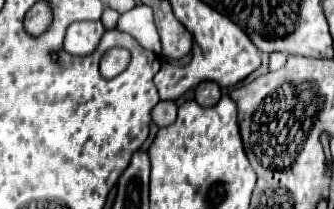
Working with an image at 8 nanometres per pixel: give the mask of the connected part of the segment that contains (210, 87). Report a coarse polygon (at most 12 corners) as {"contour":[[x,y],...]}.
{"contour":[[202,81],[196,101],[202,107],[214,105],[222,95],[218,83]]}

